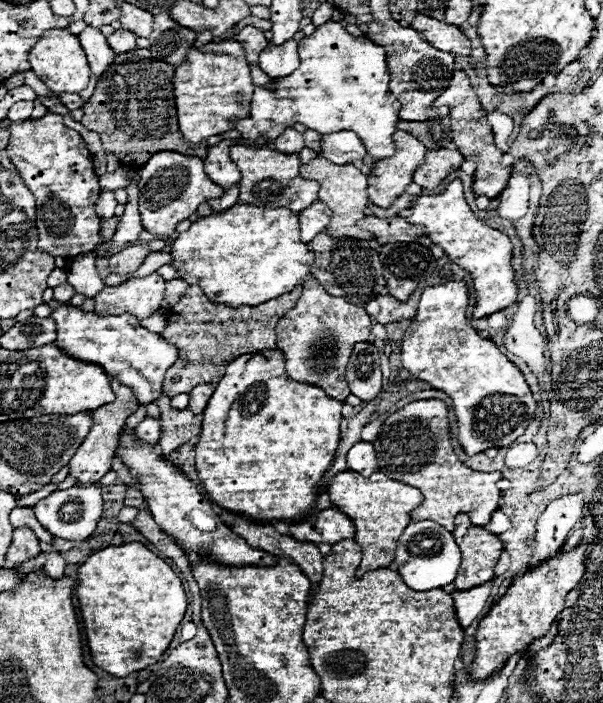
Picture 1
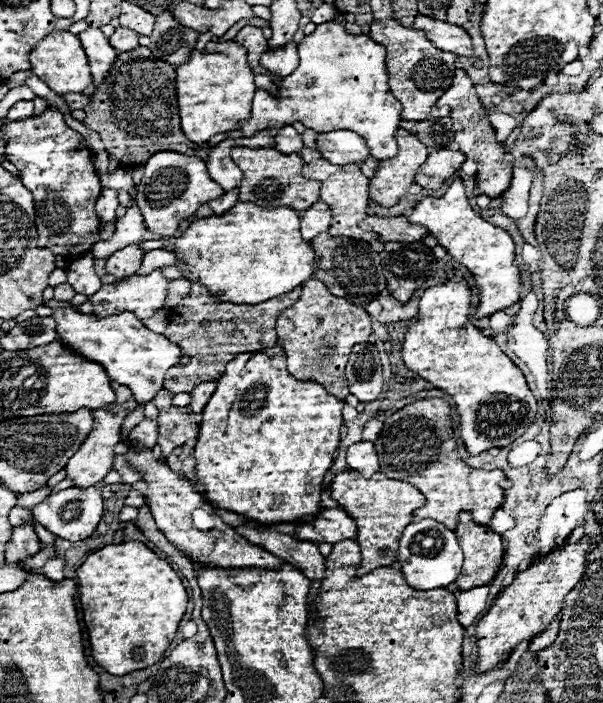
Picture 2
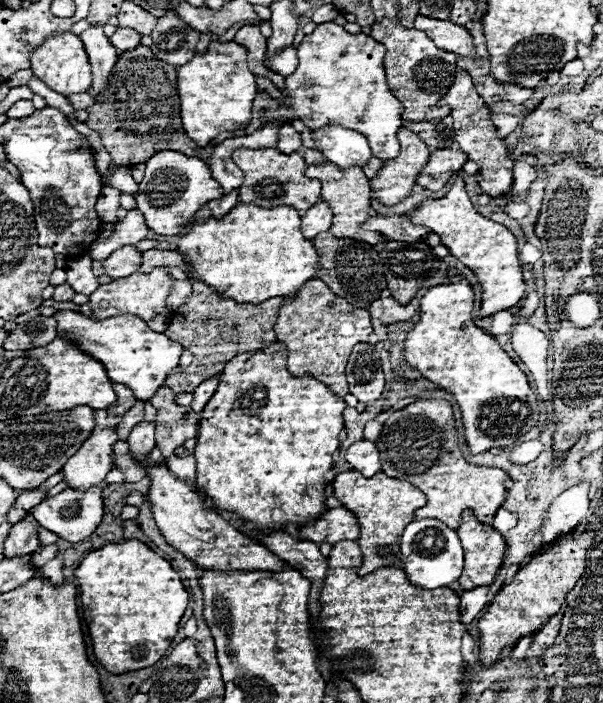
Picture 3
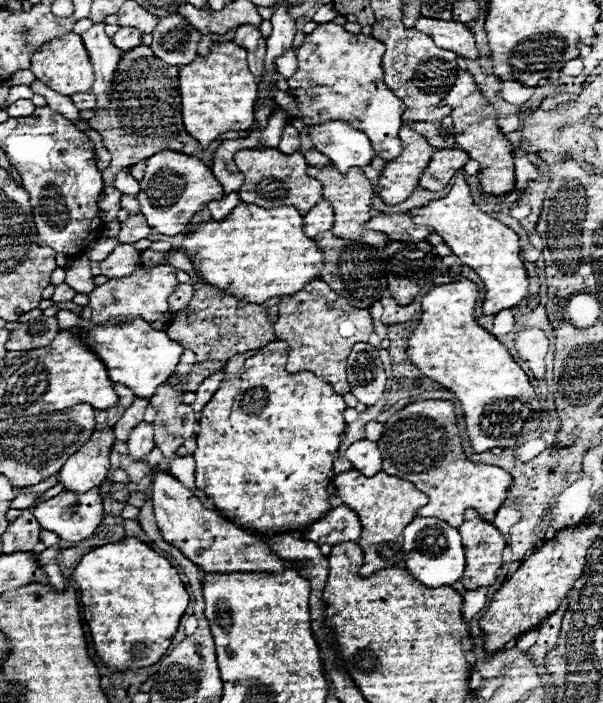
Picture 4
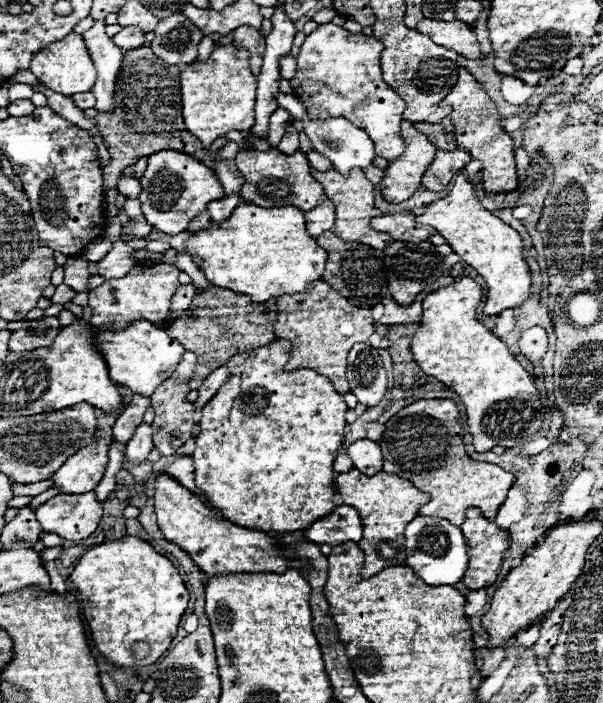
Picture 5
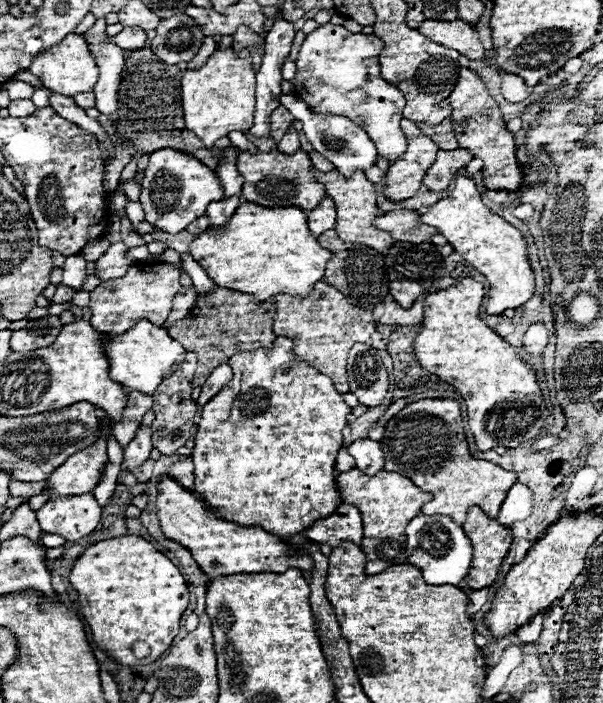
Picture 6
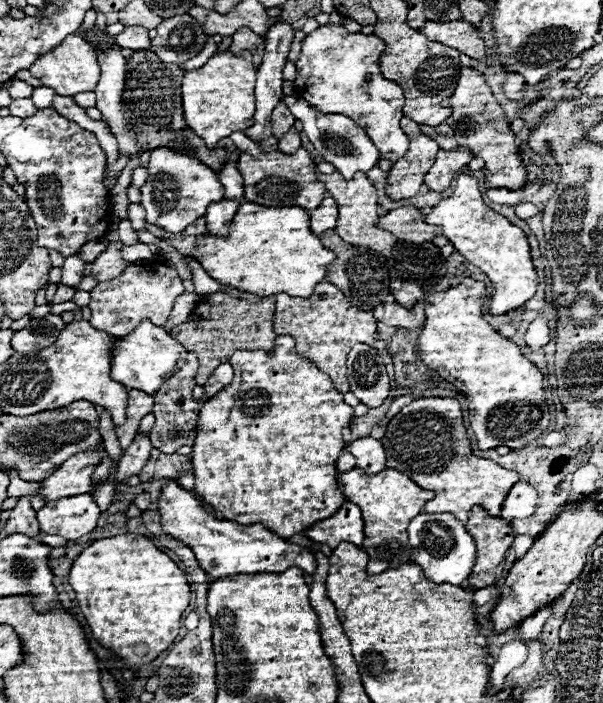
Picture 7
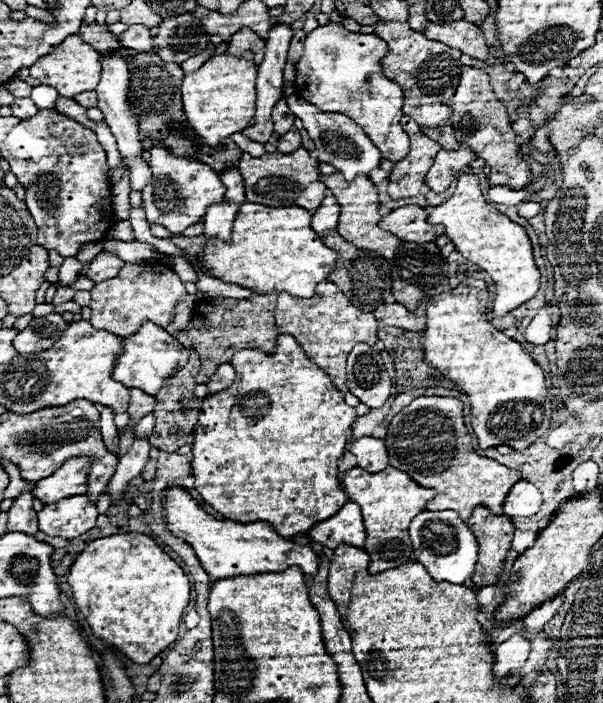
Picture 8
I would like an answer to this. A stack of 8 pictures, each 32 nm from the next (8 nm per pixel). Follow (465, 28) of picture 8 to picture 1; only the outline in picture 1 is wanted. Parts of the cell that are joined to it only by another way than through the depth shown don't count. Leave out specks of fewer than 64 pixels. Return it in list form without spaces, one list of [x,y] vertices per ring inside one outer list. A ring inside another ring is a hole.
[[[416,14],[412,28],[422,32],[424,38],[434,48],[438,48],[442,52],[452,52],[452,54],[458,54],[458,56],[470,56],[470,52],[472,52],[468,36],[464,36],[462,28],[458,28],[454,24],[446,24],[446,22]]]

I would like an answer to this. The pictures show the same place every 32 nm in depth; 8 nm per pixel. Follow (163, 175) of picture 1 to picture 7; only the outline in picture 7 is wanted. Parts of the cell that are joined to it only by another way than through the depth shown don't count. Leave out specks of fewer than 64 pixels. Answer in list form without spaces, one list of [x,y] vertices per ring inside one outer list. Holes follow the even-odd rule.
[[[158,148],[152,150],[148,170],[150,178],[142,186],[142,206],[146,210],[146,222],[162,226],[170,234],[184,232],[186,226],[204,216],[206,208],[212,202],[224,200],[224,186],[220,184],[218,174],[192,156],[170,152],[170,148]]]

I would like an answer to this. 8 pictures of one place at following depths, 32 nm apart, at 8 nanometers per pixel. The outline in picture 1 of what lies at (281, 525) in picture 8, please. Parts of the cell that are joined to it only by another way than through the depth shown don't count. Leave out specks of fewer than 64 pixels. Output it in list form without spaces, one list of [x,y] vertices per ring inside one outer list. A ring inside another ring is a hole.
[[[278,348],[268,350],[264,354],[242,354],[234,362],[230,362],[226,366],[226,374],[218,382],[218,386],[216,386],[216,390],[214,390],[214,394],[212,394],[206,410],[204,410],[202,432],[198,436],[198,444],[194,446],[196,470],[198,470],[198,480],[204,486],[208,498],[212,502],[216,502],[220,508],[242,512],[242,514],[246,514],[246,516],[250,516],[254,520],[264,520],[264,522],[292,520],[294,516],[304,516],[304,514],[316,512],[318,482],[324,478],[326,470],[330,468],[330,464],[334,460],[334,452],[336,452],[338,442],[340,442],[340,422],[342,422],[344,402],[338,402],[336,398],[330,398],[320,386],[314,386],[314,384],[308,384],[308,382],[294,382],[284,370],[284,358],[282,358],[282,352]]]

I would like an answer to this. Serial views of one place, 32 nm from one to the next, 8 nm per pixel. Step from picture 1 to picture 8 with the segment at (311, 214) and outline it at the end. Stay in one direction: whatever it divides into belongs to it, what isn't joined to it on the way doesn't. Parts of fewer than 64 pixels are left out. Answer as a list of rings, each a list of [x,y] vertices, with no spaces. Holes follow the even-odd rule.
[[[330,194],[324,198],[322,206],[312,214],[312,228],[318,234],[326,230],[336,230],[338,218],[340,218],[340,206],[338,206],[338,200]]]

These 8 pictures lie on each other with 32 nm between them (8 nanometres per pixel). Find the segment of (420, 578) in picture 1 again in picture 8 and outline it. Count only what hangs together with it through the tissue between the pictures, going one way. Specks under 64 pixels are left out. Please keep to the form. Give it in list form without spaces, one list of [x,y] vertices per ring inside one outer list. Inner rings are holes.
[[[424,510],[422,514],[418,514],[410,524],[410,540],[416,552],[416,560],[426,566],[436,582],[464,584],[472,578],[478,562],[478,538],[454,510]]]

